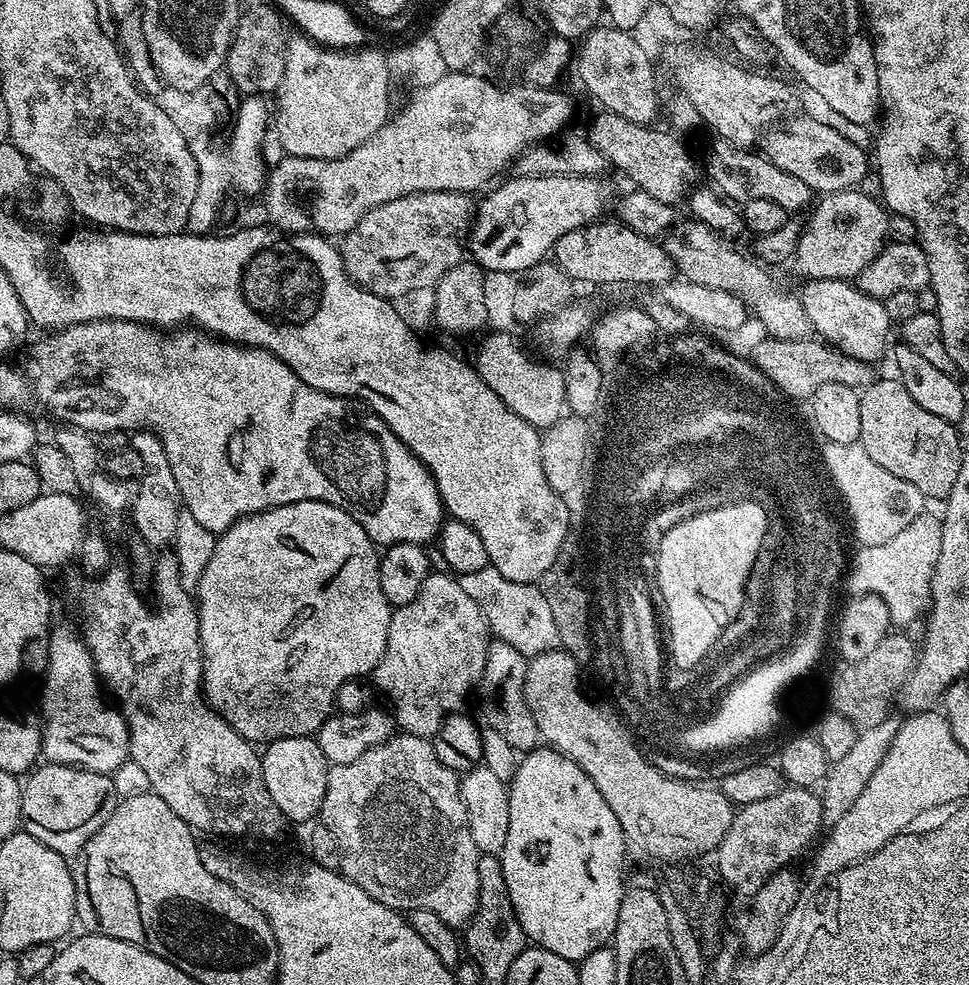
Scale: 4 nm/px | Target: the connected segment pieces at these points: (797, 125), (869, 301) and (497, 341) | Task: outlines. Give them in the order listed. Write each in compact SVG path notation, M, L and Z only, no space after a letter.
M804 114L789 124L780 124L777 128L769 127L762 136L762 155L774 166L786 170L786 174L794 174L794 178L802 178L813 193L846 192L855 189L870 172L870 156L865 149L854 146L838 130L830 130L822 122L818 122L811 114Z
M804 280L801 285L798 295L811 331L825 344L842 350L842 354L875 365L888 344L888 328L893 327L883 299L866 294L855 283L846 280Z
M492 332L480 340L476 348L474 367L477 374L506 402L506 406L518 418L532 424L538 430L545 430L554 426L566 415L566 386L564 374L559 367L539 364L535 355L528 356L528 352L508 332Z

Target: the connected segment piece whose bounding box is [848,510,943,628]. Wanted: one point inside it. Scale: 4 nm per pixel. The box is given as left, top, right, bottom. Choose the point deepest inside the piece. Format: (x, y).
(902, 569)

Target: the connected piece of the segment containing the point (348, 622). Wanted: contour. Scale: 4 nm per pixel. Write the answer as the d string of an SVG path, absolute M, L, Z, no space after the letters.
M307 500L277 508L267 508L253 516L243 516L216 537L214 554L202 570L202 578L194 593L196 613L200 623L200 649L204 663L204 699L239 736L251 744L267 746L282 738L295 736L315 737L322 725L332 717L336 703L336 691L348 680L367 677L378 666L386 650L386 634L390 630L390 618L394 608L386 594L382 594L380 581L380 556L377 545L368 537L368 532L346 510L330 506L326 502Z

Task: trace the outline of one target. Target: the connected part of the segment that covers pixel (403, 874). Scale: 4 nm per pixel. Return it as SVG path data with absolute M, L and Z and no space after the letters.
M394 734L386 742L366 750L366 754L354 758L354 762L331 765L328 769L328 781L326 782L326 798L320 807L318 820L322 827L330 830L330 834L334 834L334 838L338 842L338 850L340 851L338 871L340 875L347 878L350 882L362 886L362 890L366 890L366 894L370 898L382 902L382 906L390 906L397 910L409 910L412 908L430 910L434 914L438 914L443 922L446 922L449 927L455 930L463 929L468 921L471 920L472 915L476 913L478 894L480 893L480 887L478 886L478 862L482 854L474 846L474 838L470 838L466 806L460 793L460 776L454 770L442 766L442 762L438 762L436 751L432 748L431 739L423 736Z

